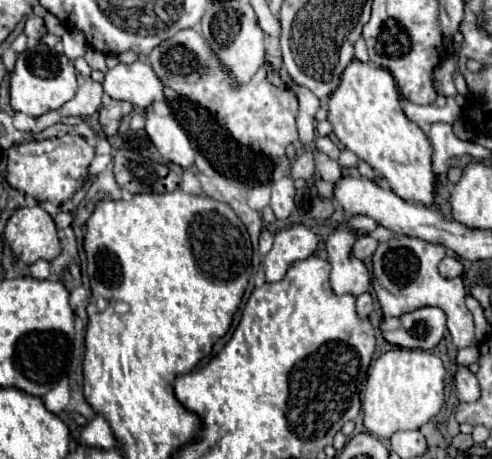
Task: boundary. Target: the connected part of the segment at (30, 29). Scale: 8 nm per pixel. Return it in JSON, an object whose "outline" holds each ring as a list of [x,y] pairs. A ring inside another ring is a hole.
{"outline":[[[29,16],[27,22],[25,22],[25,34],[33,40],[41,40],[45,34],[47,34],[47,28],[45,28],[45,22],[43,18],[37,18],[37,16]]]}

